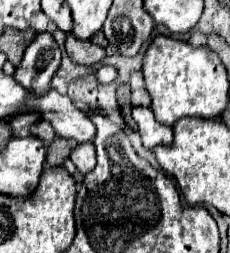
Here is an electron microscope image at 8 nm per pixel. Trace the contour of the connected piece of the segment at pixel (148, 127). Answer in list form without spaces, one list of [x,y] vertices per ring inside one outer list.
[[[134,106],[132,108],[132,118],[138,124],[138,132],[142,138],[142,144],[146,148],[154,148],[158,144],[170,144],[172,142],[172,128],[166,124],[160,124],[152,110],[146,106]]]

